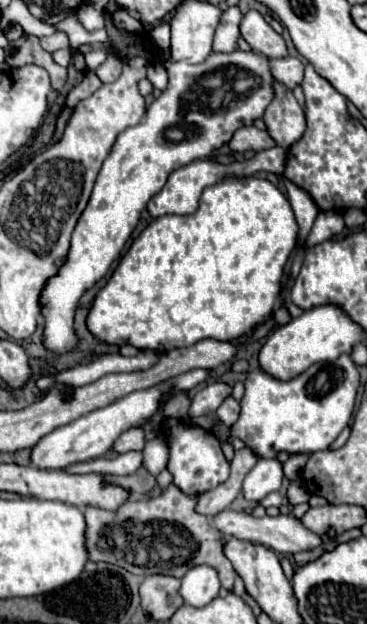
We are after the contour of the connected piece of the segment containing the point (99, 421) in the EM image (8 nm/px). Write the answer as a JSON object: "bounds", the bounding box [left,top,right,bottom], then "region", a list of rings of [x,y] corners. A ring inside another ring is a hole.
{"bounds":[30,370,210,470],"region":[[[190,370],[186,374],[180,374],[180,376],[164,382],[164,384],[158,384],[154,388],[140,390],[140,392],[132,392],[132,394],[116,400],[114,404],[110,404],[106,408],[100,408],[100,410],[94,410],[88,416],[82,416],[82,418],[74,420],[72,424],[60,426],[54,432],[50,432],[48,436],[44,436],[32,448],[30,460],[40,470],[62,470],[62,468],[66,468],[70,464],[98,458],[98,456],[106,454],[108,450],[112,450],[114,440],[124,430],[128,430],[130,426],[142,426],[150,418],[150,414],[158,408],[158,400],[160,400],[160,394],[162,392],[166,392],[170,388],[174,388],[174,390],[192,390],[192,388],[200,386],[202,382],[206,382],[208,376],[210,376],[210,370]]]}

